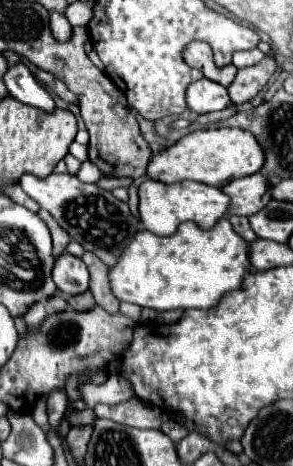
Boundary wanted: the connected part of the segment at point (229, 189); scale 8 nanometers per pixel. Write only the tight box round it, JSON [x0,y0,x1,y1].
[222,174,270,216]

